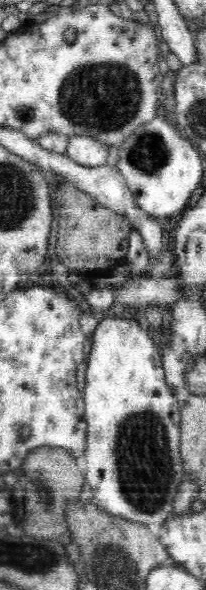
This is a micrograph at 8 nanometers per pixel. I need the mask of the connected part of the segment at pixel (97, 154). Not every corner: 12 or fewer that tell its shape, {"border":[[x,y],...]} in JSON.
{"border":[[69,137],[65,155],[79,165],[106,165],[106,145]]}

